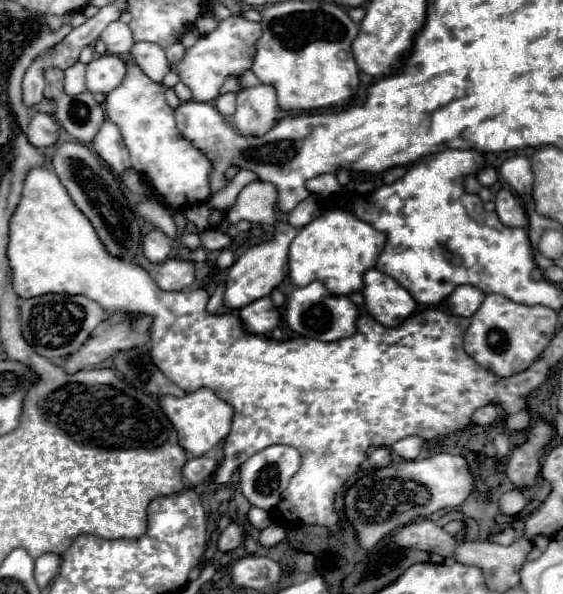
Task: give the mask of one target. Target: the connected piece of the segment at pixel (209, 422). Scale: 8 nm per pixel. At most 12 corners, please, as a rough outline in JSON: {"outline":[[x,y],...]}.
{"outline":[[211,389],[159,397],[179,445],[199,457],[231,431]]}

